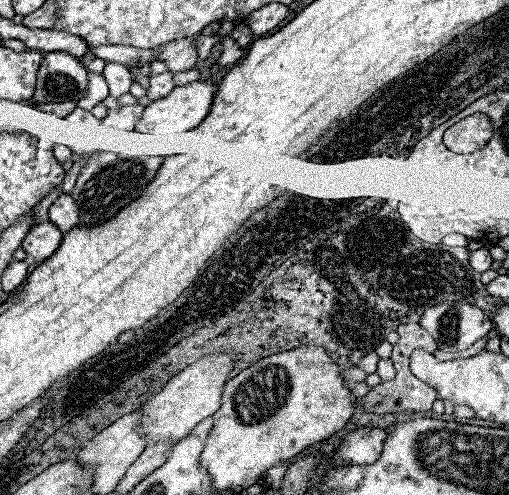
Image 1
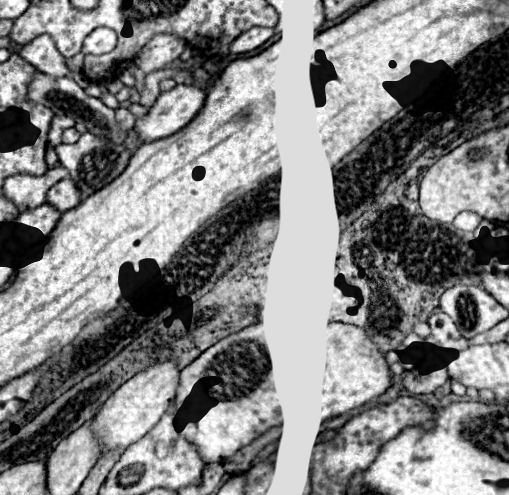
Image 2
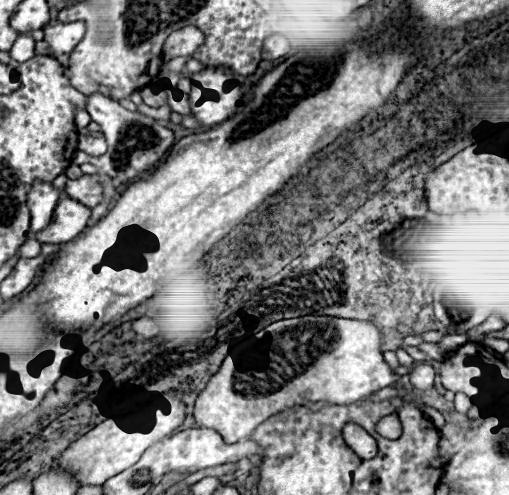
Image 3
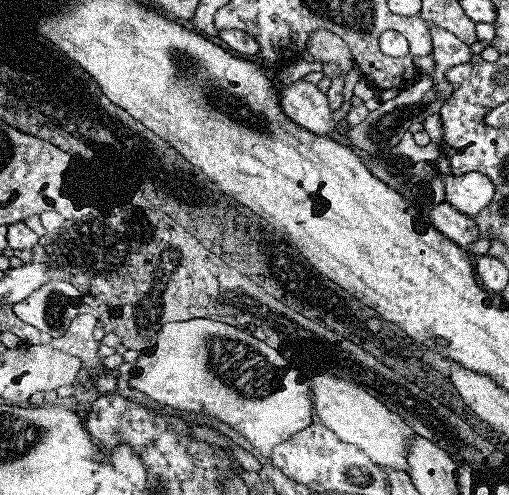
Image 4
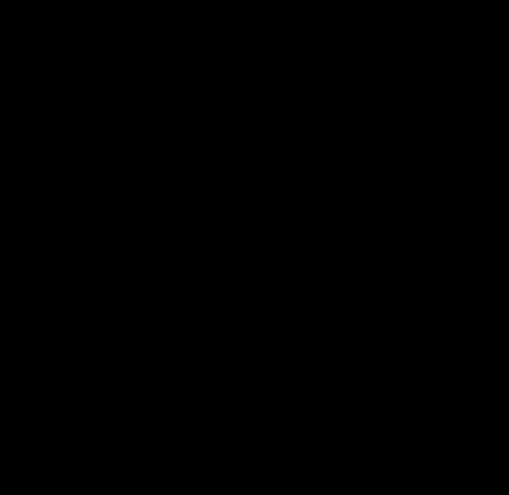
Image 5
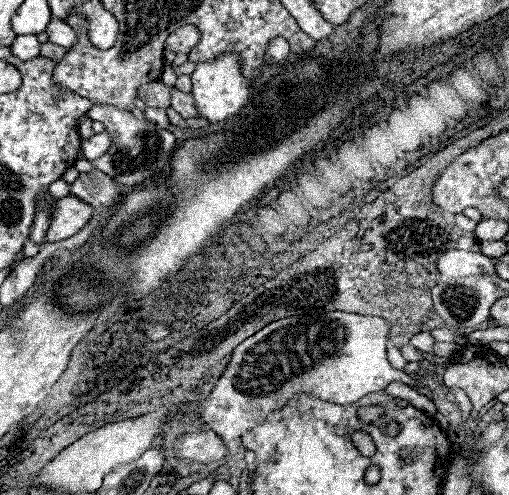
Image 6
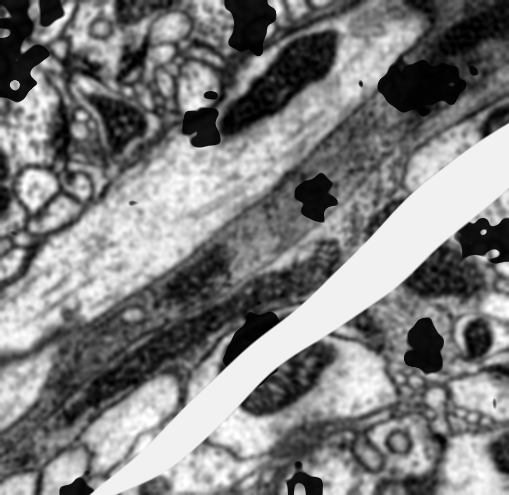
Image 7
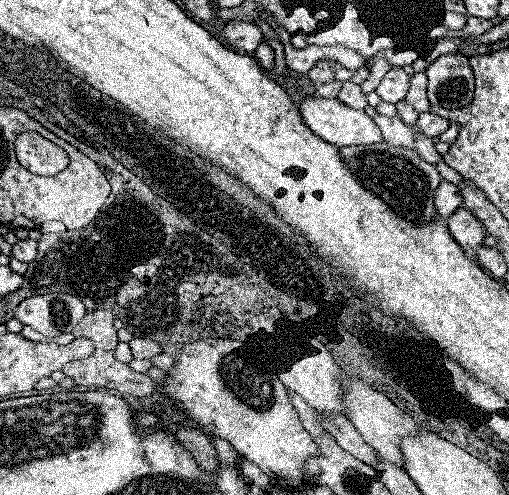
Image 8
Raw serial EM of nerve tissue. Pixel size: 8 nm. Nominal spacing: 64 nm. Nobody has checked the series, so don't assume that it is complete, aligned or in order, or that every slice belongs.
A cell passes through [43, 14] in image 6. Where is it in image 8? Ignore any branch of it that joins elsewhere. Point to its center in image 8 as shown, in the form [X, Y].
[480, 4]

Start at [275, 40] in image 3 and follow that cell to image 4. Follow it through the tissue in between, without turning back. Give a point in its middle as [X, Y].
[245, 45]

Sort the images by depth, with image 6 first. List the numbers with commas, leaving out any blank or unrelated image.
6, 3, 7, 4, 2, 1, 8

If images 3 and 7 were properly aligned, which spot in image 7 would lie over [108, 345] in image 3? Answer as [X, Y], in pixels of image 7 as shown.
[100, 334]

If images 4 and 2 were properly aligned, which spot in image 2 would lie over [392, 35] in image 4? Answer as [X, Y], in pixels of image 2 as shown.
[98, 34]

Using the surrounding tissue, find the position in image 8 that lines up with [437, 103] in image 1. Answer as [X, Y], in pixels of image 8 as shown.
[73, 124]

